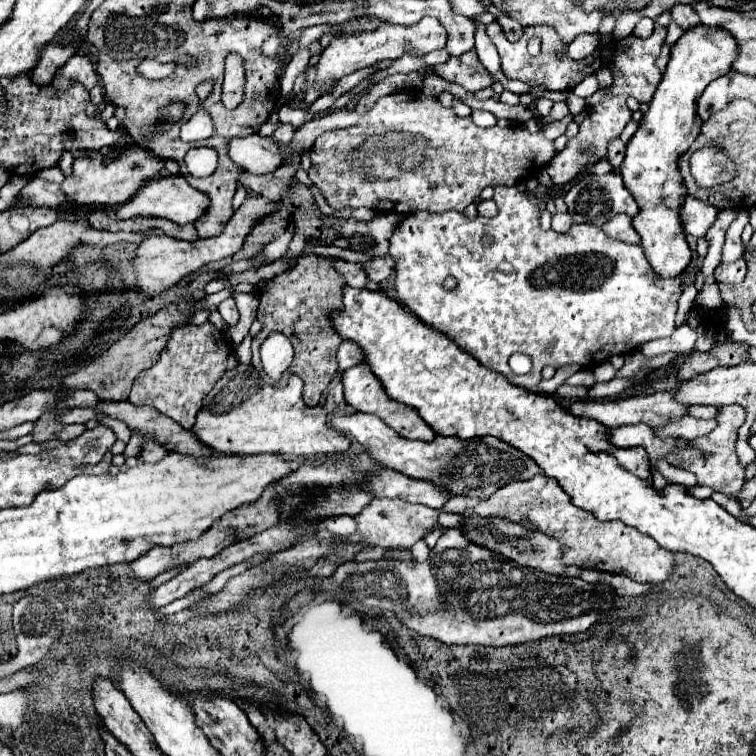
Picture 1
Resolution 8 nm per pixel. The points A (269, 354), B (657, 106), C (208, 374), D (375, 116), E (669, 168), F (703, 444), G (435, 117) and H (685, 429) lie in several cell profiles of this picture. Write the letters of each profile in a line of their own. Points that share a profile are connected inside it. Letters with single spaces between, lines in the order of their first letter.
A
B E
C
D G
F
H

